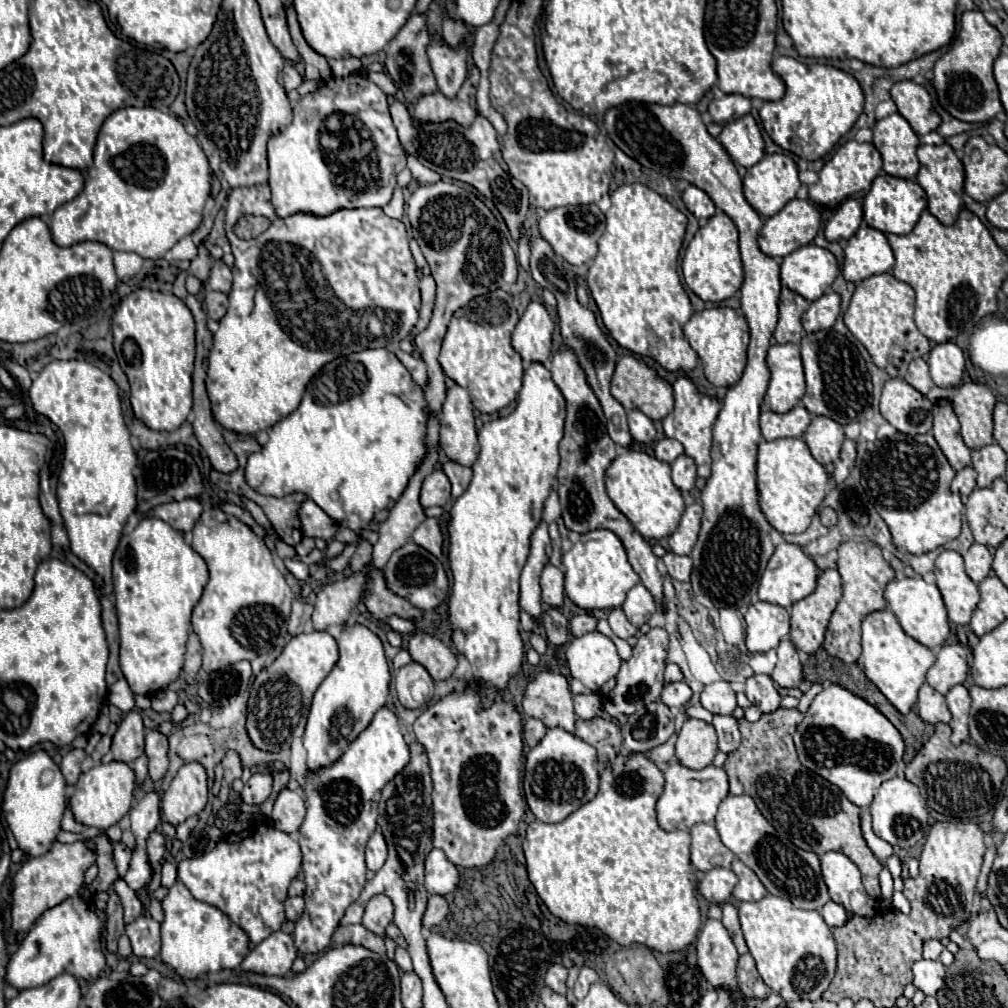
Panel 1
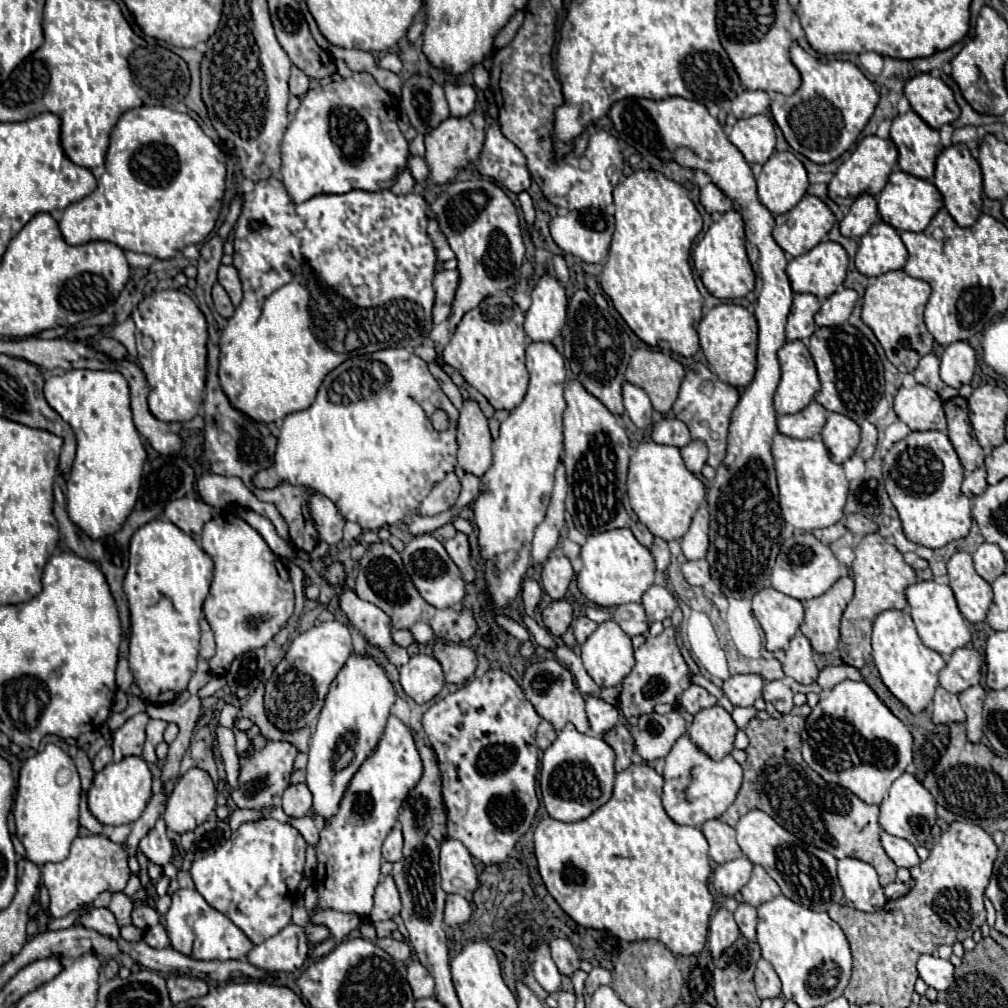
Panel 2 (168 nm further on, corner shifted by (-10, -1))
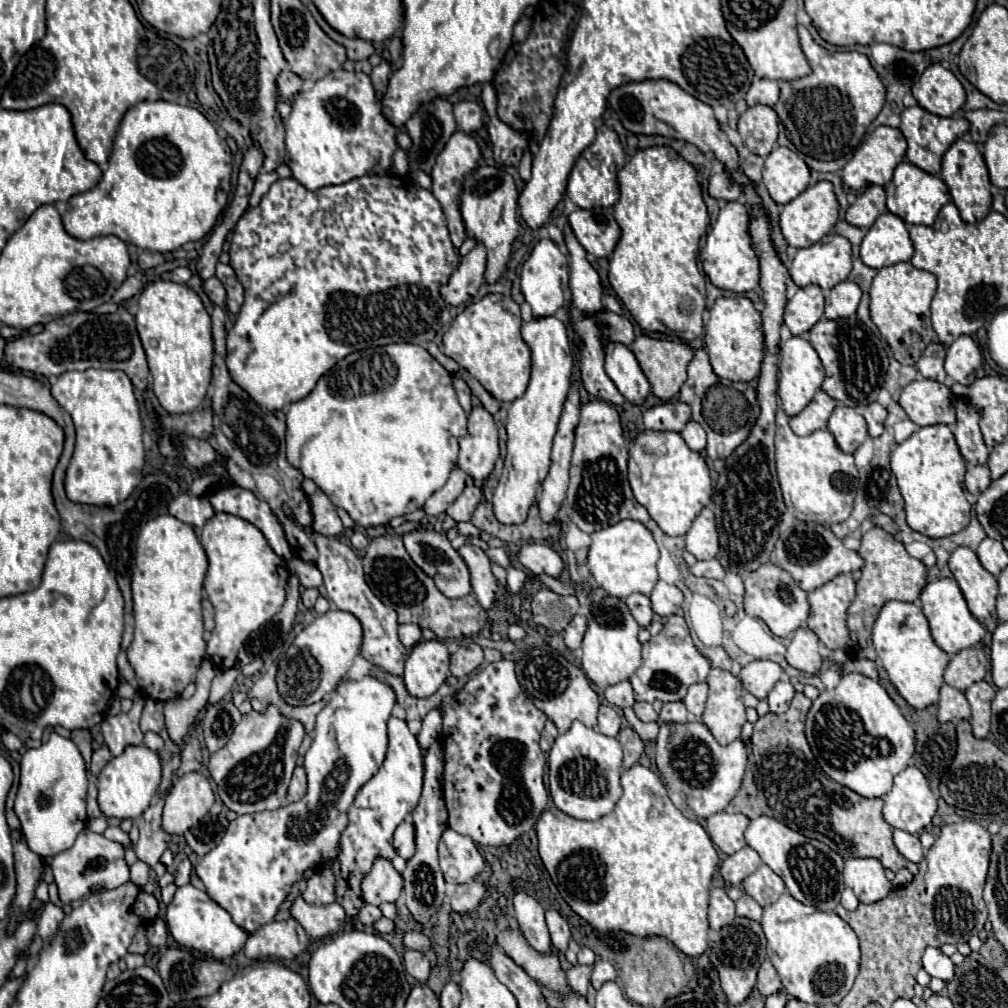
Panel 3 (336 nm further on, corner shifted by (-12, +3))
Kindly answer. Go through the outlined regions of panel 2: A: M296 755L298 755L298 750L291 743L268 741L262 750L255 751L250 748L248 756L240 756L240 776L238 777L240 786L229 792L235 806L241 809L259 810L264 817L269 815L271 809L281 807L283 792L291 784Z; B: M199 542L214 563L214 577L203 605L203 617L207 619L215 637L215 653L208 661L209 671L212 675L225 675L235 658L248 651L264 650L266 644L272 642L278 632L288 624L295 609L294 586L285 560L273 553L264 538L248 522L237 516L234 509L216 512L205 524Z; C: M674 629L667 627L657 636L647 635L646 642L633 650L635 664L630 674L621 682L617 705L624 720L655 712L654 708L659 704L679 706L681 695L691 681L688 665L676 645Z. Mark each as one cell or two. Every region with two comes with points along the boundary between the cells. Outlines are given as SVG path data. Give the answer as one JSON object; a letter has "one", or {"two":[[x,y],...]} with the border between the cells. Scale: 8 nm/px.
{"A":"one","B":"one","C":"one"}

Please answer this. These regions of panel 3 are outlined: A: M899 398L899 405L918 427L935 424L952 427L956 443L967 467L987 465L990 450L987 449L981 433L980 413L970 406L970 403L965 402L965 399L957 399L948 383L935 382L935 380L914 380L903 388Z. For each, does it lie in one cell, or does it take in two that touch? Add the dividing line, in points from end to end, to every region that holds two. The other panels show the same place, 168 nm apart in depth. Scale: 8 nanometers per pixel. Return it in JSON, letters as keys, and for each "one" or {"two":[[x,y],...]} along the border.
{"A":{"two":[[957,399],[953,403],[956,420],[952,426]]}}

